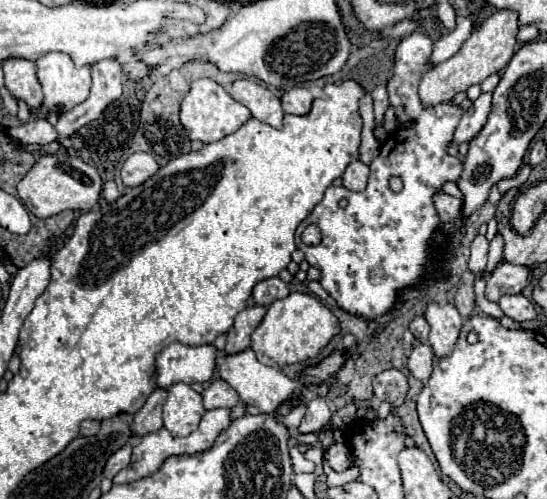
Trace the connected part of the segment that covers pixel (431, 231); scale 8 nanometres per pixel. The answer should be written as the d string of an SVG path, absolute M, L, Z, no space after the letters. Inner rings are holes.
M418 31L404 37L396 47L394 73L386 89L398 119L398 129L386 139L380 155L370 163L366 189L360 193L344 187L326 189L324 199L312 211L314 223L322 231L322 241L316 247L308 247L300 241L300 233L308 225L308 219L296 231L298 249L304 251L306 261L312 267L320 269L320 285L338 303L338 307L368 321L390 313L396 305L398 291L424 285L426 281L450 279L446 269L450 239L440 233L440 219L432 197L446 181L458 181L462 173L462 161L448 155L448 147L452 145L452 137L464 109L452 101L444 101L434 107L422 105L418 97L418 83L422 75L434 67L430 63L432 47L434 41ZM388 175L396 175L404 181L400 193L390 189ZM342 199L348 201L346 207L338 205Z

